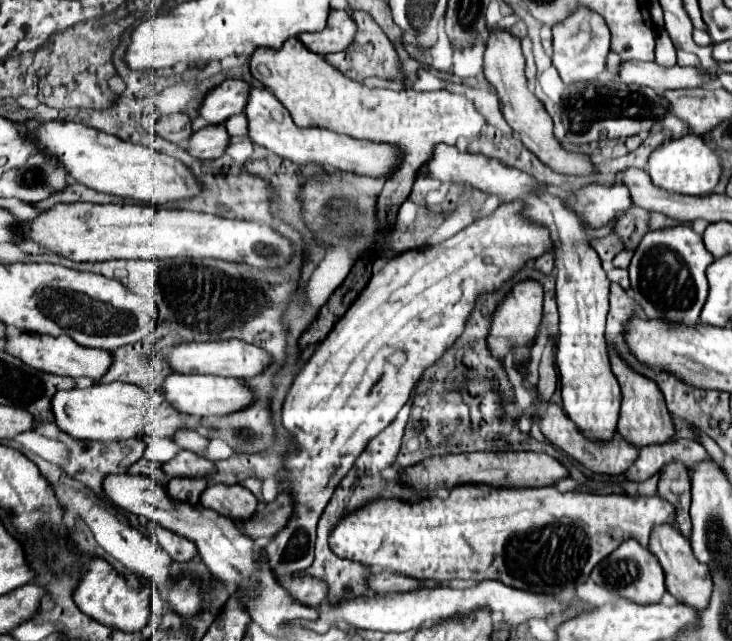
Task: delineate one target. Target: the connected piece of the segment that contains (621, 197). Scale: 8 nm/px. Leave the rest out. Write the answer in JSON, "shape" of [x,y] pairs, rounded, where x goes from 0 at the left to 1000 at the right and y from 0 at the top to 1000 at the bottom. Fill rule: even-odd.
{"shape":[[[852,287],[839,290],[801,290],[787,303],[787,321],[781,321],[801,349],[820,356],[828,346],[844,340],[863,321],[858,293]]]}

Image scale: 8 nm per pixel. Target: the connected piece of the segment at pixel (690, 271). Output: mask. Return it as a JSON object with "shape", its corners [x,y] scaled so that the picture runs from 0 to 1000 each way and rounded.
{"shape":[[[915,353],[885,362],[874,374],[861,412],[863,452],[883,496],[907,496],[940,509],[951,505],[967,462],[964,418],[973,409],[975,399],[964,390],[959,368],[943,353]]]}

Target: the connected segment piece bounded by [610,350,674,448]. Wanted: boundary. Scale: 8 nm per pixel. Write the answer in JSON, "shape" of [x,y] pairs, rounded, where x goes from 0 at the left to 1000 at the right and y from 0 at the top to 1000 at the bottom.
{"shape":[[[839,546],[833,549],[833,562],[836,562],[836,580],[839,580],[839,587],[850,605],[850,618],[852,618],[847,655],[844,655],[844,674],[850,677],[850,683],[858,686],[866,699],[880,699],[888,693],[907,693],[907,690],[918,686],[921,661],[918,661],[918,652],[913,646],[910,627],[904,624],[904,612],[899,608],[899,602],[888,590],[874,587],[858,568],[852,568],[852,562],[844,559],[844,552]]]}

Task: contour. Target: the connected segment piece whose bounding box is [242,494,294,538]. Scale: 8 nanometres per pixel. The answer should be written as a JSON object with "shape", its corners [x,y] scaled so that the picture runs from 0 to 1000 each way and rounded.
{"shape":[[[383,771],[374,783],[358,786],[352,802],[331,817],[333,833],[339,833],[342,839],[369,839],[374,836],[374,830],[380,830],[380,824],[385,824],[385,817],[396,811],[396,799],[402,799],[396,774]]]}

